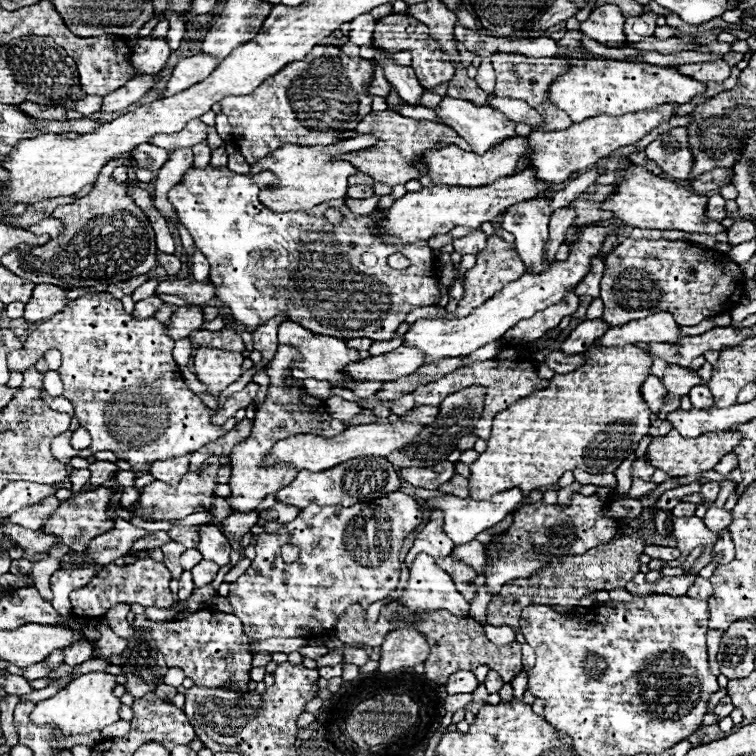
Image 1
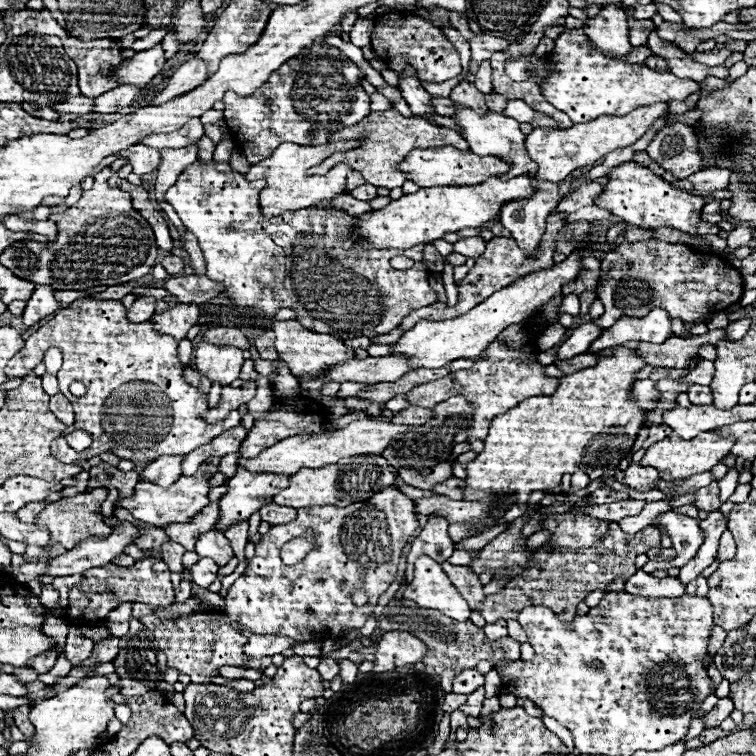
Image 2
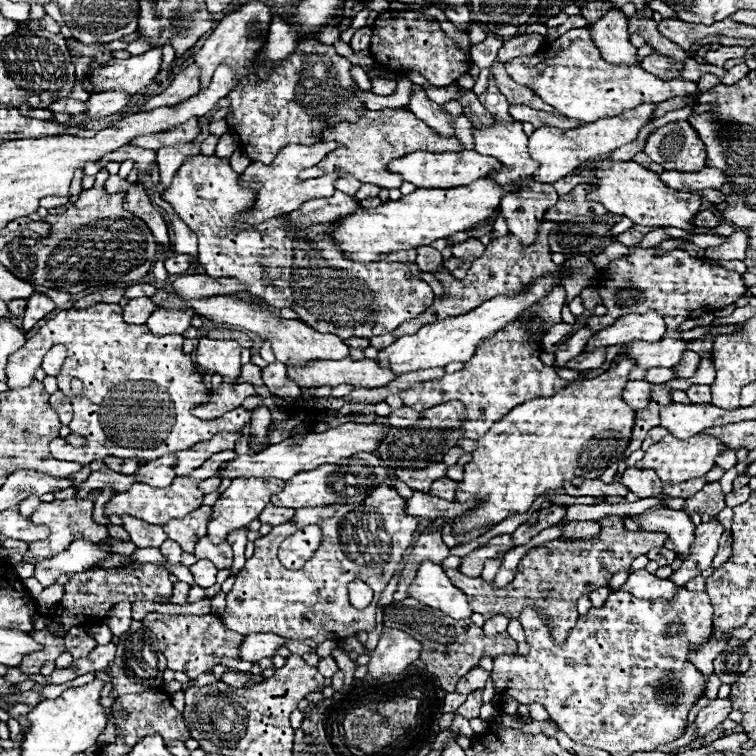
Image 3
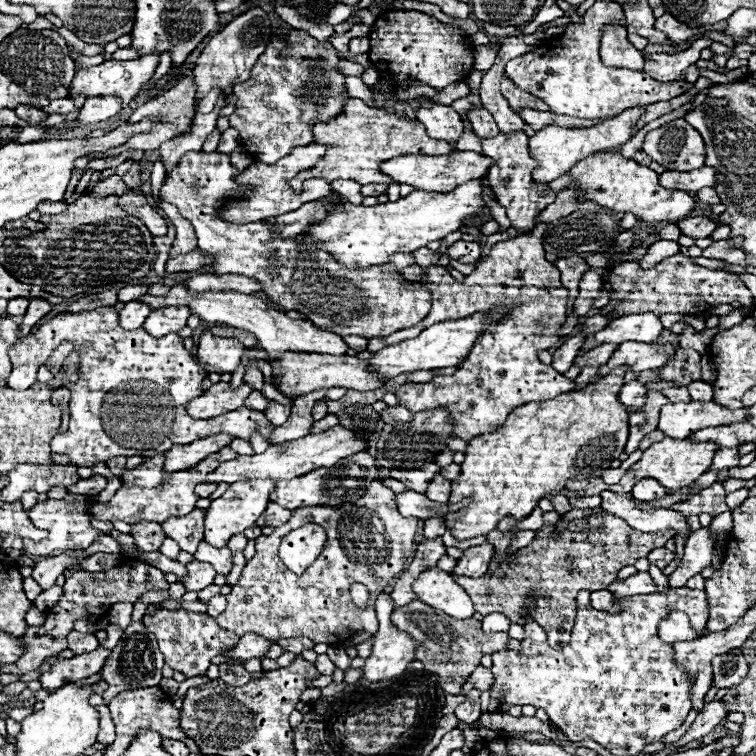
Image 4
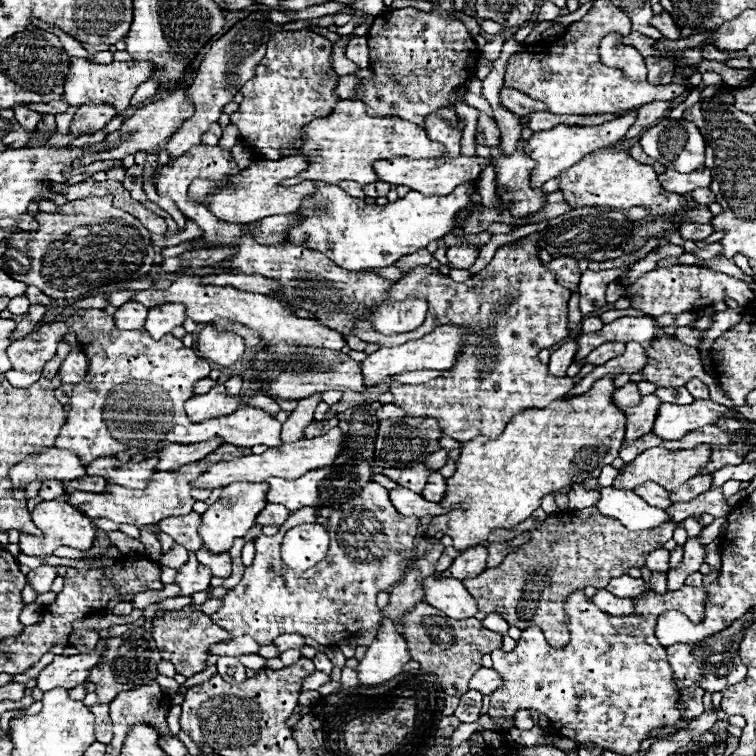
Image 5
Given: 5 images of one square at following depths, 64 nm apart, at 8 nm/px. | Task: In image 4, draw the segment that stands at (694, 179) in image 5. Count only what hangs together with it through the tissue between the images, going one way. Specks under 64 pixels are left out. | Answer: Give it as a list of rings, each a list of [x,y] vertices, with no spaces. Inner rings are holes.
[[[702,166],[696,172],[666,170],[666,172],[660,174],[660,184],[664,188],[670,188],[670,190],[682,190],[682,192],[694,194],[696,190],[700,190],[704,186],[714,186],[716,178],[714,178],[714,168]]]

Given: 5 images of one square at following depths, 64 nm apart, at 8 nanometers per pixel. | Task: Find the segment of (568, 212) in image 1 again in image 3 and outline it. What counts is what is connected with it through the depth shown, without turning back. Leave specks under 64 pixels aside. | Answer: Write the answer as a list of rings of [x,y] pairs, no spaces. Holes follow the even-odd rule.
[[[542,222],[538,226],[538,238],[530,244],[522,244],[516,236],[502,236],[492,240],[486,246],[484,256],[476,258],[472,262],[472,268],[468,270],[464,280],[456,280],[454,276],[450,276],[450,272],[446,268],[438,268],[432,274],[436,276],[436,280],[440,280],[444,294],[438,298],[434,298],[434,304],[428,308],[428,312],[424,312],[424,316],[418,316],[416,320],[410,320],[408,324],[402,324],[400,328],[396,328],[394,338],[400,336],[408,336],[408,334],[416,334],[418,328],[422,328],[424,324],[432,324],[436,320],[444,320],[448,316],[460,316],[470,312],[472,308],[478,308],[480,304],[484,304],[486,300],[492,300],[498,294],[506,294],[506,296],[514,296],[518,292],[522,292],[524,288],[528,288],[530,284],[536,282],[536,278],[546,276],[546,274],[556,274],[558,266],[550,260],[550,252],[548,252],[548,232],[554,228],[552,222]]]

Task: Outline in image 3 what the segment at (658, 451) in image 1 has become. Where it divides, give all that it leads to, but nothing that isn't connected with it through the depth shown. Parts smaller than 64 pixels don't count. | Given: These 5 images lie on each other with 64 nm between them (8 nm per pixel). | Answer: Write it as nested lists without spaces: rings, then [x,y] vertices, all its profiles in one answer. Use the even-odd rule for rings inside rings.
[[[668,434],[660,442],[652,444],[646,450],[644,458],[634,464],[634,468],[640,468],[640,470],[652,468],[664,484],[680,484],[680,482],[704,476],[714,466],[714,458],[720,452],[724,452],[724,444],[720,444],[720,440],[712,436],[692,436],[688,440],[678,440],[672,434]]]

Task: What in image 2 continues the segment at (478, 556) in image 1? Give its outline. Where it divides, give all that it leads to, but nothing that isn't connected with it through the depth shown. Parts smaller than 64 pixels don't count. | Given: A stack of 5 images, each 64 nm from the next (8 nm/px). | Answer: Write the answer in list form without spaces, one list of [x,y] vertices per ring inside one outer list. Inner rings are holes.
[[[456,550],[446,562],[448,564],[460,564],[460,566],[466,566],[472,558],[476,558],[476,552],[464,552],[464,550]]]

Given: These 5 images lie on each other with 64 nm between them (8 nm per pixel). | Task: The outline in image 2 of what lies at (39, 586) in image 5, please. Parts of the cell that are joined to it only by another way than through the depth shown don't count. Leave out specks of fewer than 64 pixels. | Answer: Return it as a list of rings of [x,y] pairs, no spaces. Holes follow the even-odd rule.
[[[122,522],[120,530],[112,532],[108,538],[86,538],[66,554],[58,558],[50,558],[48,570],[40,576],[40,582],[52,584],[56,576],[80,574],[84,570],[110,564],[118,554],[122,554],[124,546],[134,542],[136,536],[138,536],[138,530],[132,524]]]

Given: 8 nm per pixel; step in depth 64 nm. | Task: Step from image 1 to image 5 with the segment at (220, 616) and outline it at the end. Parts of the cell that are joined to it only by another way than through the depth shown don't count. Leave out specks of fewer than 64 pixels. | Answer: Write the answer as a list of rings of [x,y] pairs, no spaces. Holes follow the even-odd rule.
[[[192,608],[170,610],[164,616],[152,620],[152,636],[156,640],[156,648],[162,656],[162,660],[172,662],[176,666],[176,672],[184,674],[186,678],[204,670],[204,664],[206,664],[206,658],[208,658],[208,648],[212,644],[232,638],[222,628],[216,628],[216,624],[212,624],[212,620],[210,620],[210,616],[196,612]]]

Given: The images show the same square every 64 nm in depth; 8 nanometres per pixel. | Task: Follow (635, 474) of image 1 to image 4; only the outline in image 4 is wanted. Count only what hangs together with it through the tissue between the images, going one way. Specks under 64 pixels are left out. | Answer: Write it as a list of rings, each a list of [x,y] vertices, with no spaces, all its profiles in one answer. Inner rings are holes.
[[[640,480],[632,488],[632,494],[642,502],[654,502],[654,500],[660,500],[662,496],[666,496],[666,488],[656,484],[656,480]]]

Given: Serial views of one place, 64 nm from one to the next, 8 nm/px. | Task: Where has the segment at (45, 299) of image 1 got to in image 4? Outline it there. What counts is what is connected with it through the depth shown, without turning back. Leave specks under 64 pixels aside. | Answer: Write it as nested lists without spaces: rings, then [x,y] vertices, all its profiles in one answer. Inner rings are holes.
[[[40,298],[30,300],[28,312],[24,314],[24,318],[22,318],[22,322],[20,322],[18,336],[20,336],[20,338],[22,338],[22,336],[28,336],[30,330],[36,326],[36,322],[38,322],[40,318],[44,318],[50,310],[52,310],[52,304],[48,304],[48,302],[44,302],[44,300],[40,300]]]

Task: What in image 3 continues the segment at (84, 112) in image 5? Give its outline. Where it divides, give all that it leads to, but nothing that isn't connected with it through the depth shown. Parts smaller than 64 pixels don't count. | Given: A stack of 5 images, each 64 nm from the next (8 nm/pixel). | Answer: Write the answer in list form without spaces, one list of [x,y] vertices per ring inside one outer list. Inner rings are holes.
[[[100,92],[92,94],[88,100],[88,118],[104,118],[122,112],[122,108],[128,104],[128,94],[124,92]]]

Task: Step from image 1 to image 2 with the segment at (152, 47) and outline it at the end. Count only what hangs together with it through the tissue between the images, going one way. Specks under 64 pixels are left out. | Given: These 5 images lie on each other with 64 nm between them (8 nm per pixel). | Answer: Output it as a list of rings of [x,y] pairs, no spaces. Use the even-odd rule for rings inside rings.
[[[156,44],[154,48],[150,48],[146,52],[136,52],[132,58],[128,58],[120,66],[112,68],[110,76],[120,86],[132,84],[136,88],[144,88],[162,70],[164,62],[166,62],[166,58],[164,58],[162,44]]]

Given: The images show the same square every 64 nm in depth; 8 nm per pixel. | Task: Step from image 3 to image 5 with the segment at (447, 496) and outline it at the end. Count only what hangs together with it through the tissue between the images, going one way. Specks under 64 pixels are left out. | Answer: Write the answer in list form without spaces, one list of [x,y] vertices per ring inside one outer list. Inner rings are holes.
[[[432,472],[428,476],[428,482],[426,482],[426,488],[424,488],[422,496],[430,502],[440,502],[444,498],[444,492],[446,492],[446,478],[438,472]]]

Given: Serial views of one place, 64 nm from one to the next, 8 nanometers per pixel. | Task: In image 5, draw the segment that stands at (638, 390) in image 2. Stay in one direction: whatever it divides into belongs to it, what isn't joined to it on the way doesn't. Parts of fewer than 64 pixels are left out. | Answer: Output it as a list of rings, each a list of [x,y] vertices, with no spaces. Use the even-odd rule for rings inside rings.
[[[628,382],[626,386],[622,386],[620,390],[616,390],[612,394],[612,402],[618,406],[618,408],[626,408],[626,406],[632,406],[632,404],[640,404],[640,392],[636,388],[636,382]]]

